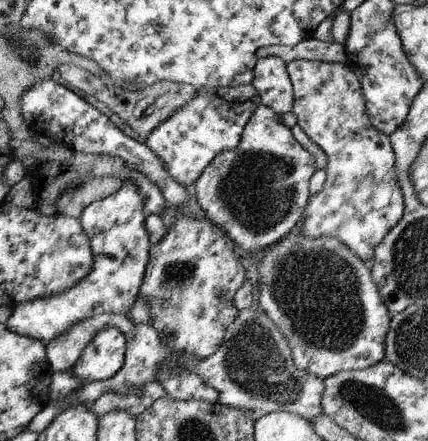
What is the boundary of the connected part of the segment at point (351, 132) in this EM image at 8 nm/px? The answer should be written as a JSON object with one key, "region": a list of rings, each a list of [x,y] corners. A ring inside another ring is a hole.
{"region":[[[298,59],[287,64],[294,90],[294,108],[300,128],[326,153],[326,182],[324,188],[311,196],[308,212],[304,212],[302,232],[304,238],[334,237],[347,244],[365,263],[375,259],[376,248],[403,218],[406,207],[403,190],[398,180],[397,160],[391,137],[378,132],[368,118],[367,99],[358,74],[344,62]]]}

